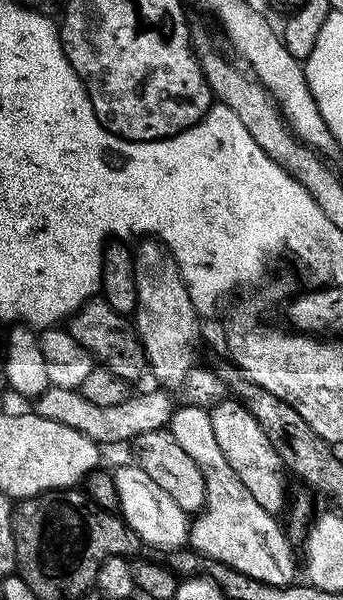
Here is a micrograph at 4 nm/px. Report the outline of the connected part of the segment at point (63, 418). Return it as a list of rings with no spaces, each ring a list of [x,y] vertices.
[[[50,387],[43,395],[33,400],[33,411],[36,416],[49,418],[49,422],[61,422],[61,426],[69,426],[87,438],[94,444],[106,446],[106,444],[123,444],[134,441],[135,437],[150,432],[158,432],[166,429],[171,423],[172,393],[167,390],[159,392],[143,392],[132,394],[125,402],[117,406],[97,406],[97,402],[89,402],[85,394],[78,388]]]

